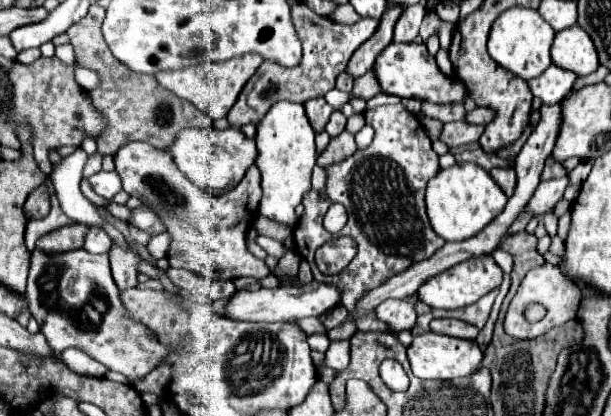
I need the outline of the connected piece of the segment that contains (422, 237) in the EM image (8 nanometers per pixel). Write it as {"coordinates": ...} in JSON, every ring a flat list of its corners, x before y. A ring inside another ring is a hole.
{"coordinates":[[400,103,366,111,366,123,374,125,374,141,342,163,326,167,326,200,321,200,313,189,306,194,302,200,304,213,294,227,296,253,312,265,314,279,334,283,342,289,342,305,350,313,366,291,408,269,414,261,434,255,442,245,440,237,430,227,424,207,426,183,440,171,440,165,422,123],[330,203,342,203,348,211,348,223,338,235,352,235,358,241,358,255,338,275,324,275,314,263,314,251,324,241,336,237,322,225]]}

